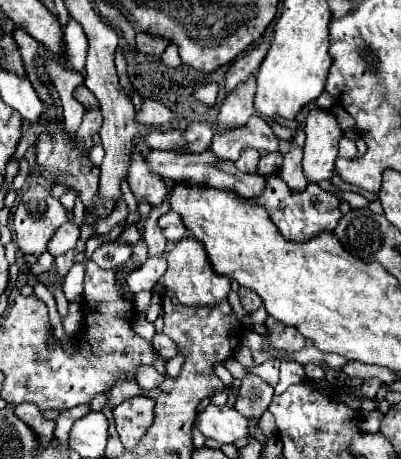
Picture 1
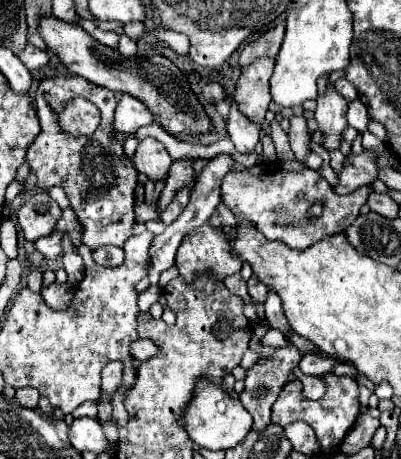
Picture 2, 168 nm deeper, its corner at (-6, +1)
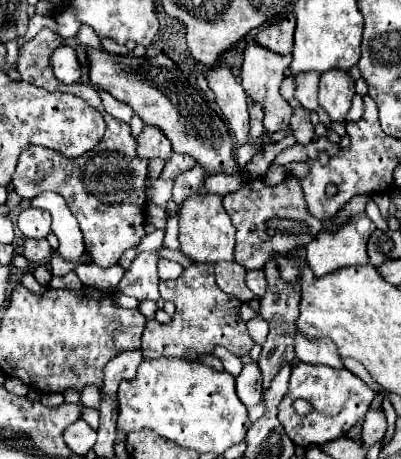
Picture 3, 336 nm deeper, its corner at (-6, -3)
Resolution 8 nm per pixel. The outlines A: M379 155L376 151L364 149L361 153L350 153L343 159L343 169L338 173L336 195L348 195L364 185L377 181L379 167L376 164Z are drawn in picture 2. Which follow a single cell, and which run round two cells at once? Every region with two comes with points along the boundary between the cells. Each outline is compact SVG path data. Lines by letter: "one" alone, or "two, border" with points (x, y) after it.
A: one

